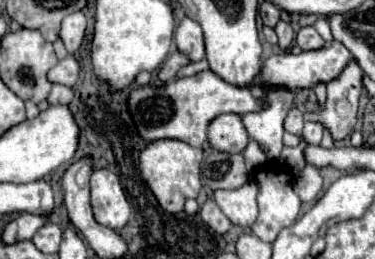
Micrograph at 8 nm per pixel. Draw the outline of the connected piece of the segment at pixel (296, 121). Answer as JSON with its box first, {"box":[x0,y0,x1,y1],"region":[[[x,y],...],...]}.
{"box":[285,107,303,135],"region":[[[293,107],[289,111],[289,115],[285,117],[285,131],[301,135],[301,131],[303,131],[303,113],[297,107]]]}

